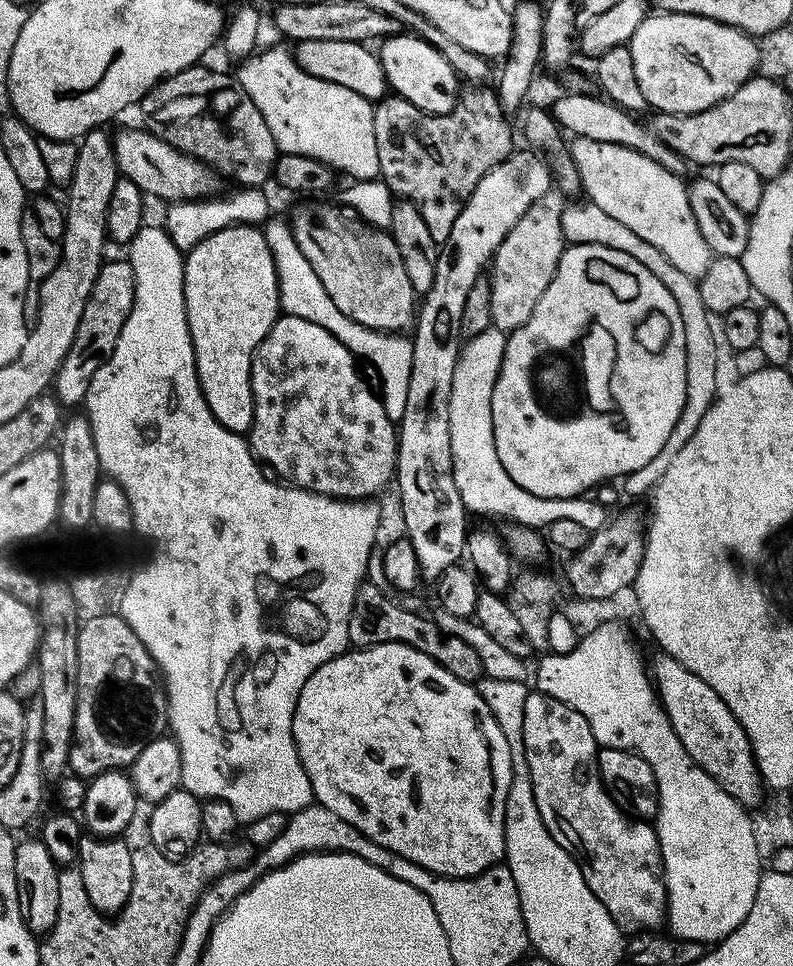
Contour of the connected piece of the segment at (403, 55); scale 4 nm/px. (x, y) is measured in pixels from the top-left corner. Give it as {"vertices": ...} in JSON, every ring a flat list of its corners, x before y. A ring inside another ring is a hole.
{"vertices":[[392,34,383,41,382,63,388,76,388,87,395,95,418,106,429,116,441,116,452,112,458,99,455,70,446,62,446,58,432,44,427,44,420,36]]}

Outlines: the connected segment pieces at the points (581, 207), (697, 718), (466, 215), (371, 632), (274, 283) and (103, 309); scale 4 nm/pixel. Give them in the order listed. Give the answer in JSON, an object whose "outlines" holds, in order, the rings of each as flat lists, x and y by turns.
{"outlines":[[[576,202,565,203,562,214,565,239,571,245,601,244,610,246,614,250,622,250,626,254,638,258,638,262,645,264,664,283,666,290,670,290,670,294,674,294,674,298,678,302,678,310,682,314,682,326,686,330,686,402,680,415,680,421,674,426,660,455,655,456,642,471,631,473,630,481,632,480,633,490,647,493,655,485,658,473,665,467,666,462,678,455,686,442,690,442,694,430,698,430,702,418,707,414,708,408,718,395,716,360,712,357,716,352,716,340,718,344,718,332,717,329,716,332,712,329,713,317,710,315,708,307,702,302,697,281,684,274,674,262,670,262,670,258,666,258,666,254,662,254,662,250,658,250,658,246,652,246,650,242,646,242,646,238,640,238,630,226,624,226,622,222,618,222,618,218,610,218,610,214,606,214,606,210,602,210,596,204,591,202,572,203]],[[663,654,657,657,656,665,650,668,654,687,674,734,678,734,690,758,700,764,702,770,706,770,706,774,710,774,710,778,714,778,714,782,718,782,718,786,722,786,722,790,726,790,726,794,730,794,738,803,745,806,759,805,765,799,766,788,756,768,746,730,742,730,730,706,726,706,716,691,706,686,702,678,698,678,698,674,686,670,686,666,682,666,675,658]],[[520,152,503,160,498,166,494,166,494,170,490,170,472,191,468,199,465,200,462,210,458,214,458,218,454,220,454,226,450,228,450,238,446,238,439,245,438,255,436,258,436,273,434,274,434,282,430,291,423,293,422,299,418,304,418,315,414,320,414,329,416,333,410,336,412,342,412,369,410,370,410,394,406,396,406,410,402,414,402,418,398,421,398,439,396,442,396,475,394,477,394,488,400,491,400,504,404,507,404,528,406,538,414,546,414,552,418,554,418,562,420,563,421,573,425,577,439,578,439,576,452,567,465,555,465,535,466,525,464,526,464,516,466,517,466,509,464,500,460,497,460,491,456,485,456,480,452,476,452,447,450,446,450,402,452,401,452,383,454,382,454,374,456,373,456,363,460,360,460,352,462,349,462,312,466,310,466,298,470,298,470,290,474,290,480,283,480,275,493,263,498,246,502,246,502,242,506,238,506,234,510,234,510,230,514,226,514,222,518,222,518,218,522,218,522,214,526,214,526,210,530,210,530,206,534,202,538,202,538,198,542,198,545,194,553,191,554,175,553,169,550,167,549,161,543,155,535,156,532,152]],[[371,582,360,585,356,592,356,601,352,607,352,616,348,619,348,638,353,645,370,648,374,644,409,644,437,662,459,680,476,682,481,679,484,671,474,647,468,645,460,637,448,636,427,615,419,616,400,604,395,604,388,596,383,596]],[[235,223,194,245,184,261,184,301,206,402,230,431,247,433,252,426,252,355,282,312,276,263,263,231]],[[126,258,105,259,94,282,94,290,90,290,86,310,82,310,82,322,78,322,78,334,74,334,74,342,62,362,58,379,54,384,54,388,60,391,58,400,61,405,84,404,94,374,112,356,114,346,122,334,122,326,134,306,135,293,136,279,132,263]]]}

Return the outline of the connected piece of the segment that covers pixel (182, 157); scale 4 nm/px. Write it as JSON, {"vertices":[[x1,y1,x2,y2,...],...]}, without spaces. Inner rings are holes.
{"vertices":[[121,127,117,132,112,145,121,177,134,182,134,186,138,186,145,197,157,196,160,200,177,202,208,198,213,195,212,191,215,190,216,179,218,179,215,168,178,150,173,144,166,142,163,135,153,134,144,128]]}

